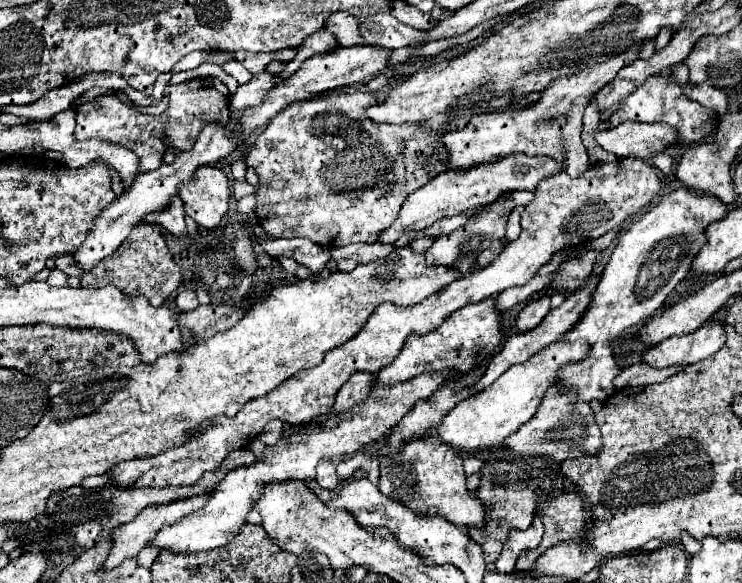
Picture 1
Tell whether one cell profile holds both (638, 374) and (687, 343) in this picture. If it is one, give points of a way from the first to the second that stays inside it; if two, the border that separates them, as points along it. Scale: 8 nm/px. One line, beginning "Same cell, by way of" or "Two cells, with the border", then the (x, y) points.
Two cells, with the border (640, 360), (644, 364), (648, 364), (648, 366), (658, 370), (671, 368), (672, 366), (683, 366), (684, 368)

